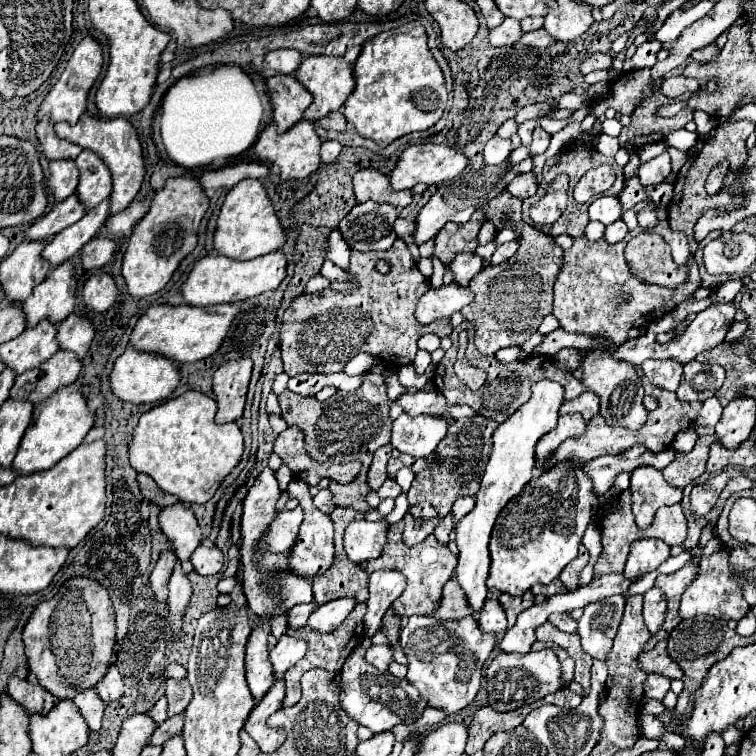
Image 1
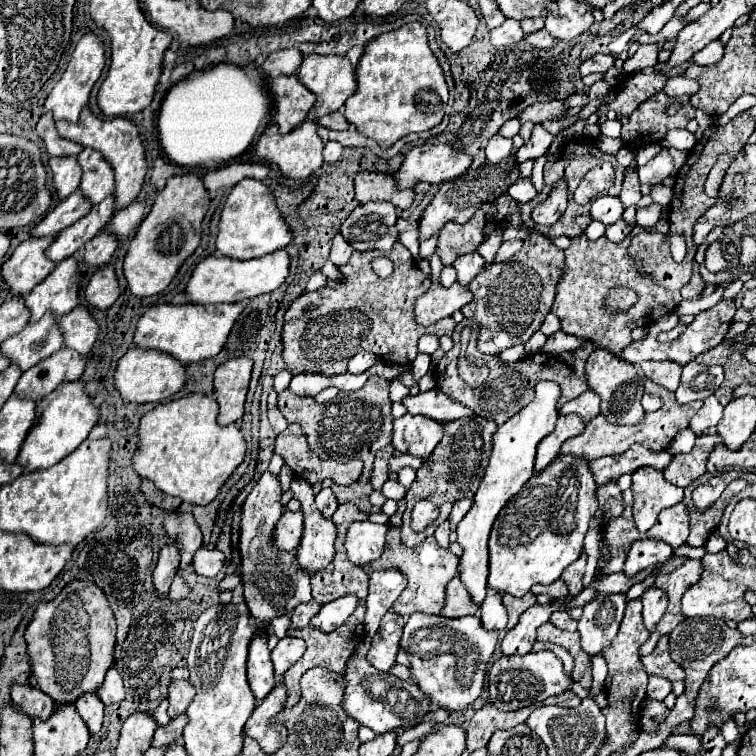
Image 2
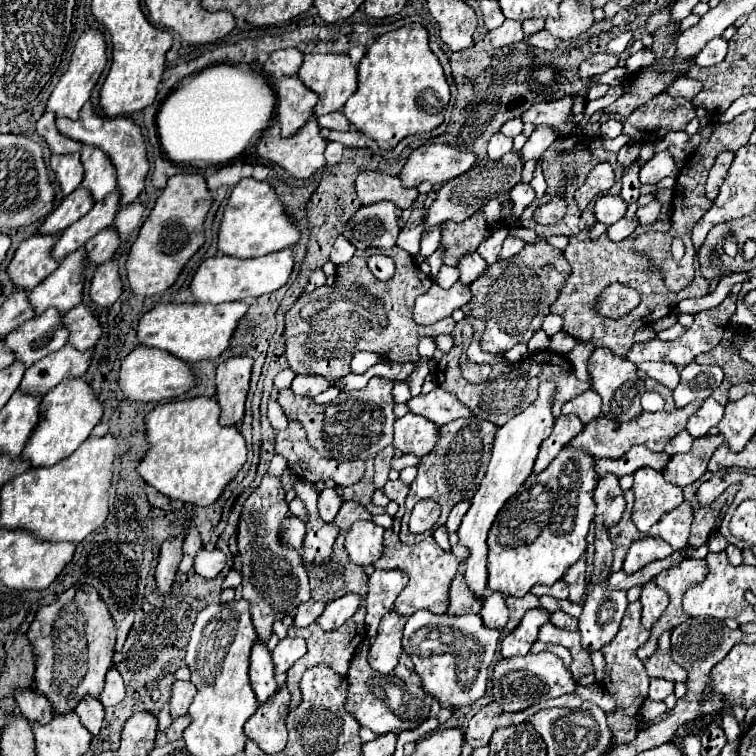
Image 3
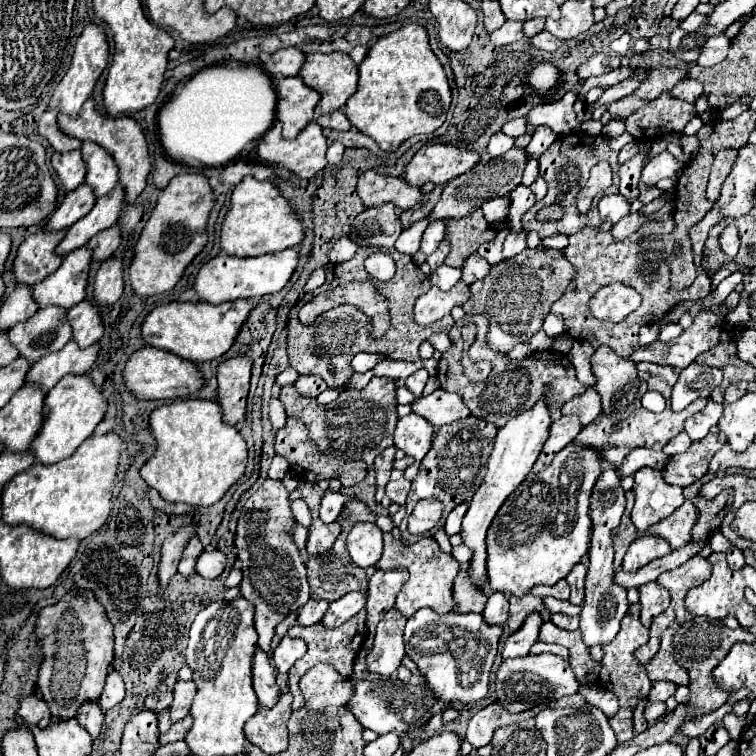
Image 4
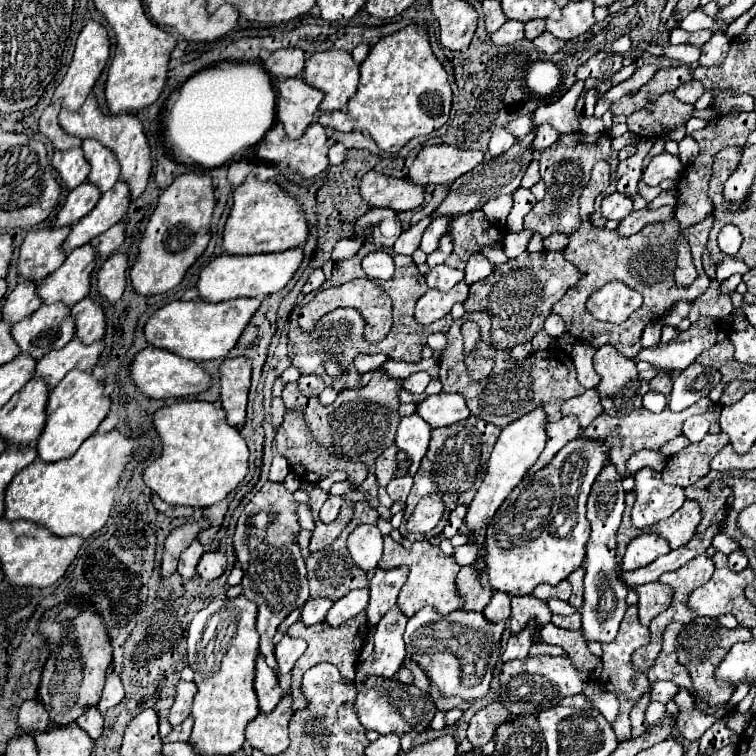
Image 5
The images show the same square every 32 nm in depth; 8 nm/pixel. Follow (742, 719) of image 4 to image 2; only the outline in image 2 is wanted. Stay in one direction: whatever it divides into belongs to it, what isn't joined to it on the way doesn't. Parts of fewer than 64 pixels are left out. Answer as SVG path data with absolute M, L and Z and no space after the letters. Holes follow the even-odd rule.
M726 720L726 722L724 722L722 734L724 734L726 742L736 742L736 740L740 740L740 728L736 726L734 720Z

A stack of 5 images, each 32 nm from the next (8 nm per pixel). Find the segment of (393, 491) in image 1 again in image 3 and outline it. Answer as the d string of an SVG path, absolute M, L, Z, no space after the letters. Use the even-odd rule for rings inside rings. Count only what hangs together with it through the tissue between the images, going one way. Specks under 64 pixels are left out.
M390 480L390 482L384 486L384 494L386 494L390 500L394 500L394 502L399 505L399 510L394 515L394 518L399 520L402 519L406 511L405 500L408 490L410 490L410 486L404 484L402 480L394 480L394 482Z

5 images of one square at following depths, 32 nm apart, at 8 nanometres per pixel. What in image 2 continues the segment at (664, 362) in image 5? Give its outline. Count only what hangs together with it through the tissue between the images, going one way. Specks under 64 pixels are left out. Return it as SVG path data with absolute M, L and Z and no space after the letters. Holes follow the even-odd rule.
M734 299L722 300L718 306L706 310L706 312L700 312L680 338L676 338L676 340L672 340L672 342L658 342L652 334L648 334L646 340L632 342L632 344L620 354L620 358L628 360L628 362L632 362L632 364L640 364L640 362L644 362L644 360L670 360L670 362L676 362L676 364L680 364L680 366L686 366L686 364L692 362L698 354L702 354L702 352L706 352L706 350L718 346L718 344L724 340L724 334L728 332L730 324L732 324L734 312L736 312Z

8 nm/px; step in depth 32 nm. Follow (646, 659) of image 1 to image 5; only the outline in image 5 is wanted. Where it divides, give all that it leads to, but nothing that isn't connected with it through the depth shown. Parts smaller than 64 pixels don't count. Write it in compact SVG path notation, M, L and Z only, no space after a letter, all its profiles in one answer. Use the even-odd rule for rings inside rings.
M678 622L668 624L668 628L664 630L662 652L660 652L660 656L656 658L656 664L652 666L652 672L648 674L648 678L650 678L650 682L658 682L658 680L676 682L680 688L686 688L688 692L694 694L690 674L688 674L688 670L678 662L678 656L676 656L676 638L678 638L680 630L684 630L684 624L678 624Z

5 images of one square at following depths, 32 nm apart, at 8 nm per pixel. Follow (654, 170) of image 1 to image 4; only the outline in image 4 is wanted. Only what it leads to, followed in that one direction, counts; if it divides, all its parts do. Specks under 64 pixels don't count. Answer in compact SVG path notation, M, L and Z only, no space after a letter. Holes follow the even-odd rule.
M660 152L654 156L642 170L642 182L646 186L656 186L662 178L676 178L682 170L682 164L670 154L670 152Z

